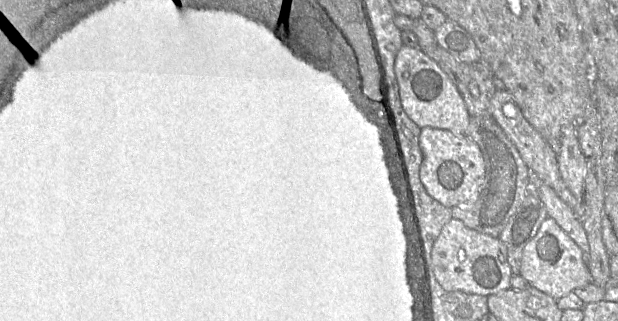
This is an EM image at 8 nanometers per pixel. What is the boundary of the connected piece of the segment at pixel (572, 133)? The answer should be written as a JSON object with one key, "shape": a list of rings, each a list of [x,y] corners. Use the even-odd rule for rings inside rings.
{"shape":[[[570,124],[563,128],[557,160],[563,182],[578,200],[583,201],[586,161],[576,135],[576,124]]]}

